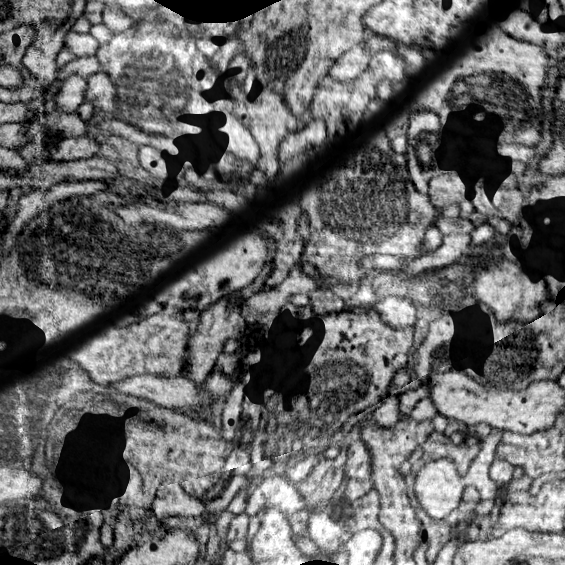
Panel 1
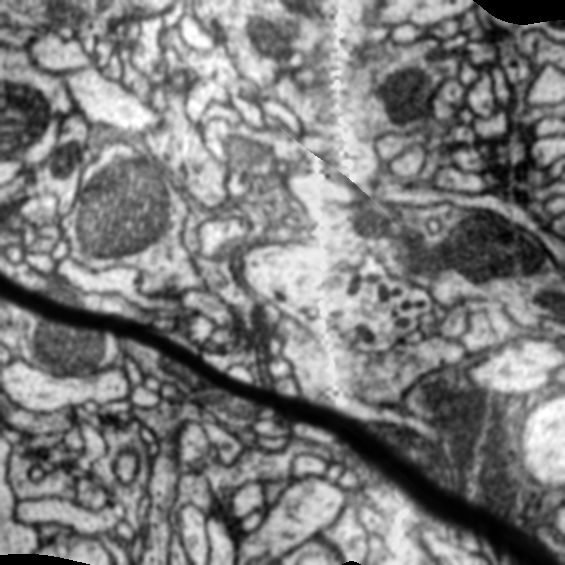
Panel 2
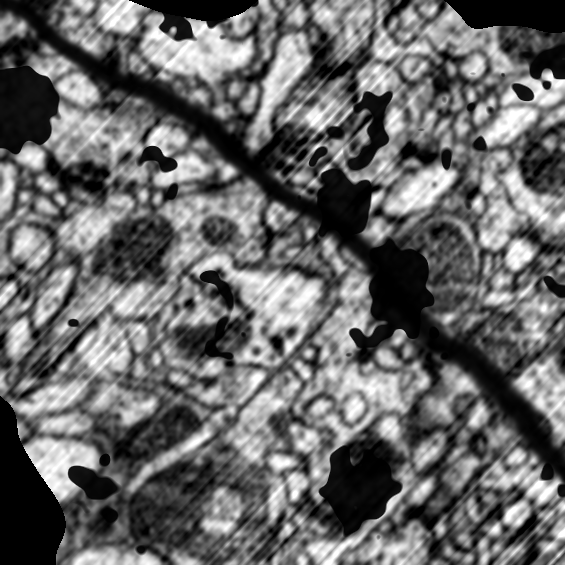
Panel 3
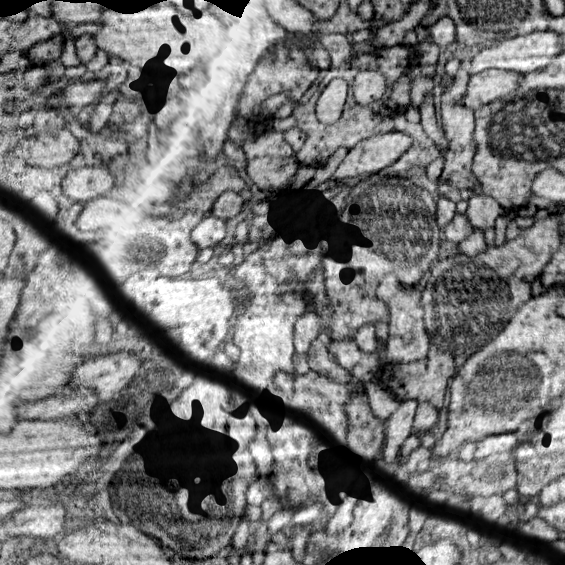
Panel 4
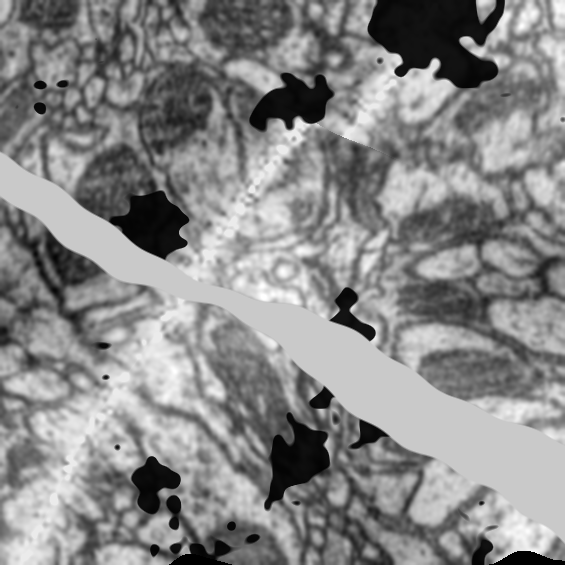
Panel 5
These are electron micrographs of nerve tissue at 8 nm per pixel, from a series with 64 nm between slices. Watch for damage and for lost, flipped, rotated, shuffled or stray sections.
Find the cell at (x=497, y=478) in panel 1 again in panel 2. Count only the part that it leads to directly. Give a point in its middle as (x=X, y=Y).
(x=72, y=438)

